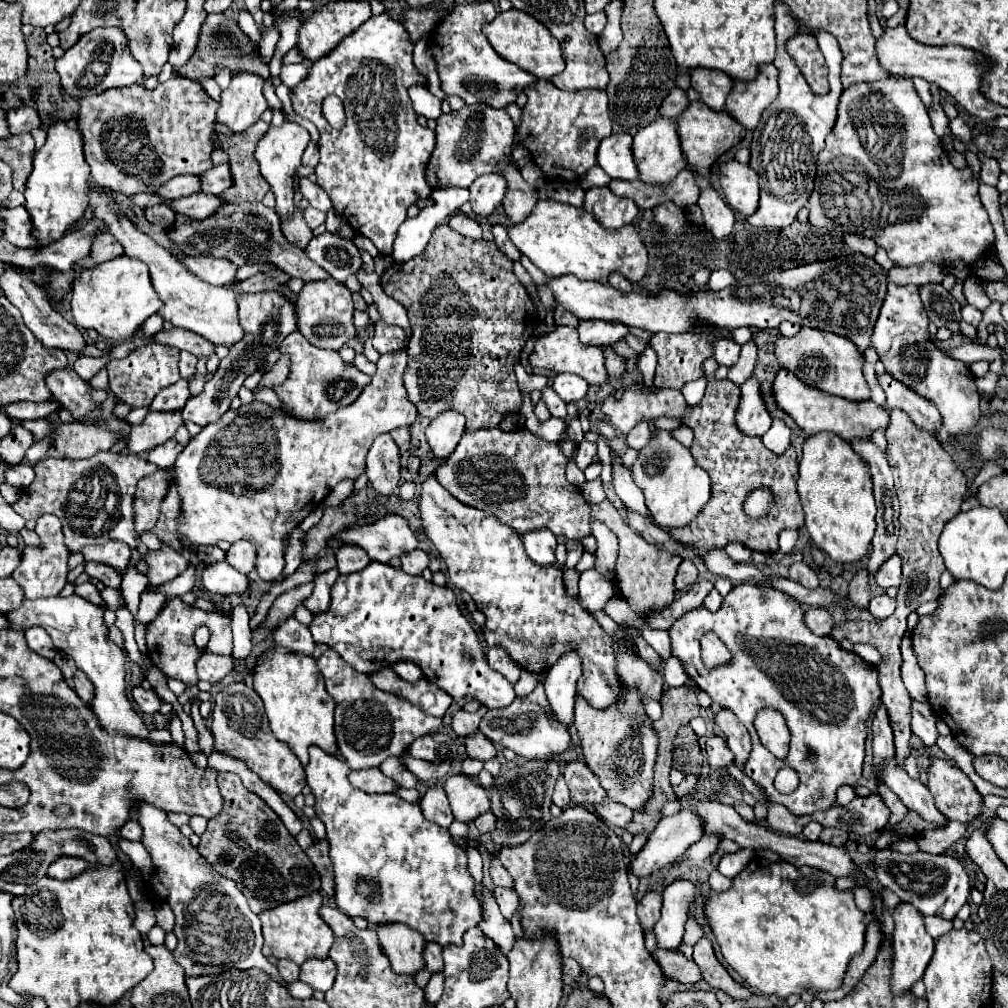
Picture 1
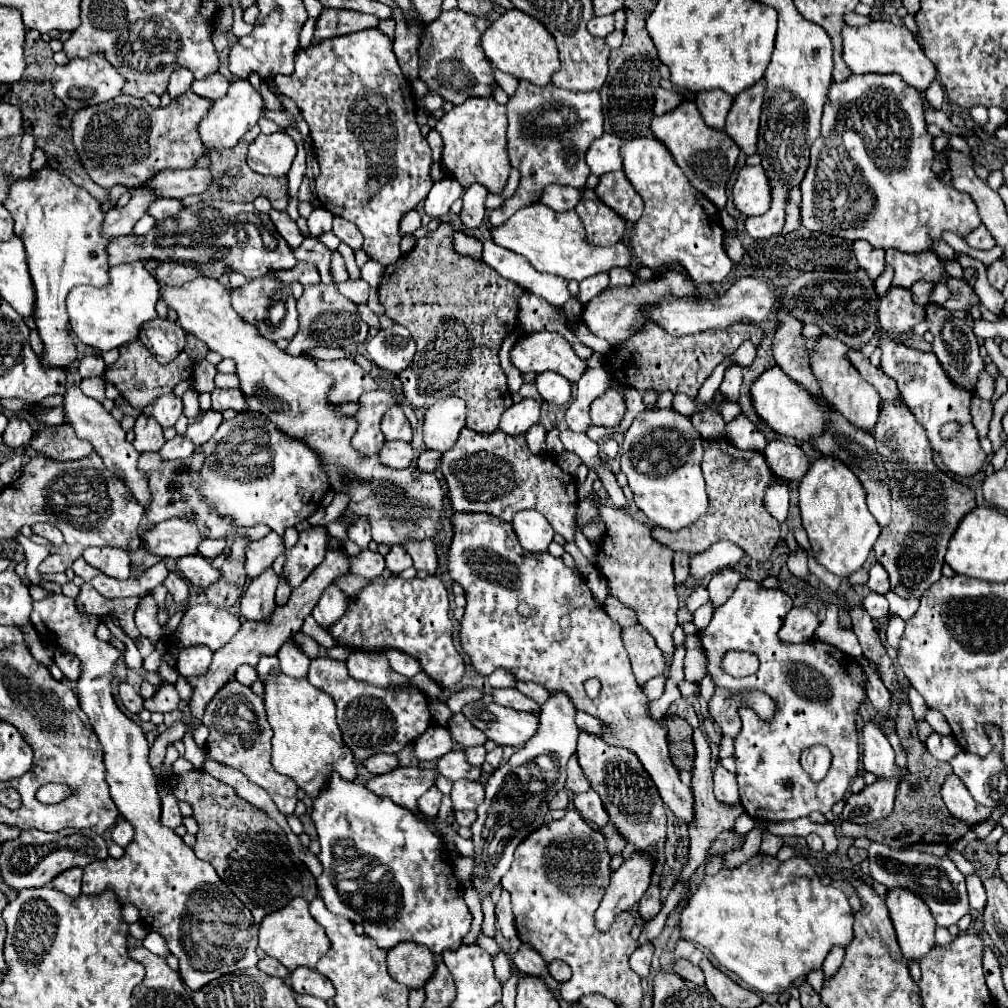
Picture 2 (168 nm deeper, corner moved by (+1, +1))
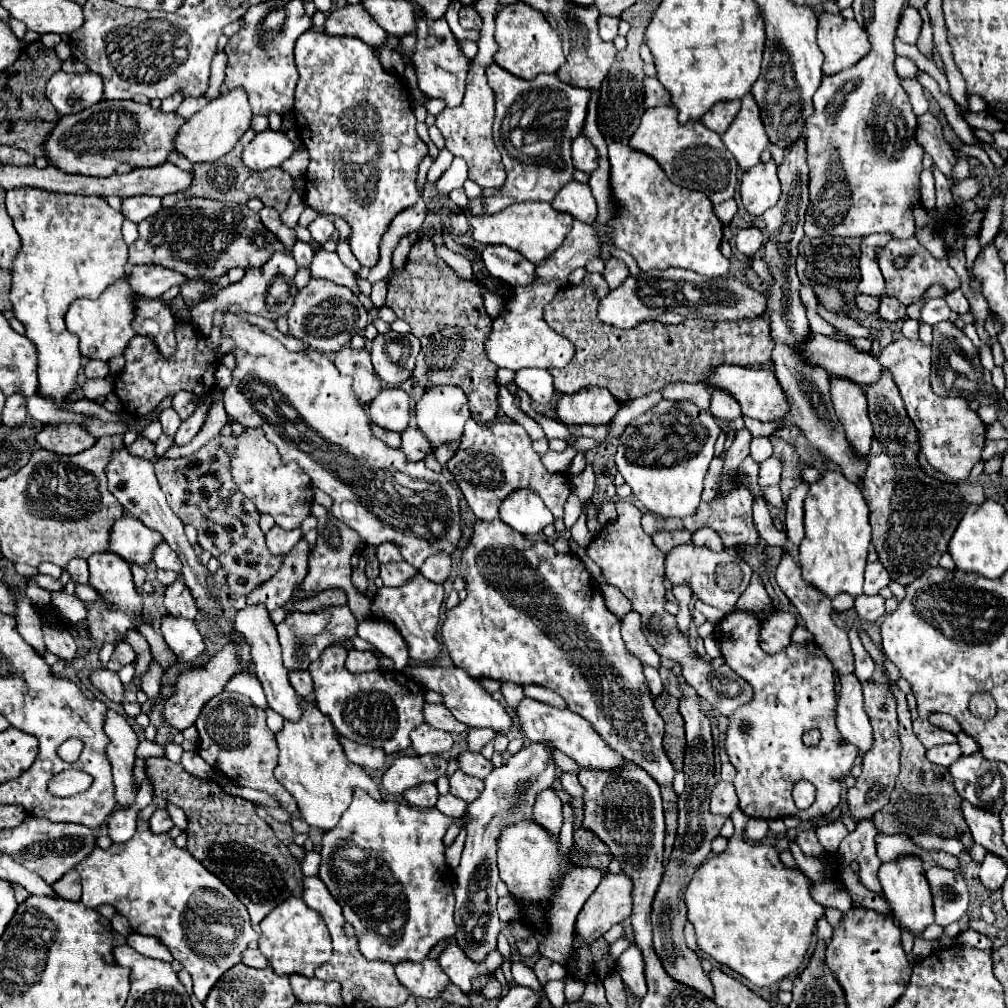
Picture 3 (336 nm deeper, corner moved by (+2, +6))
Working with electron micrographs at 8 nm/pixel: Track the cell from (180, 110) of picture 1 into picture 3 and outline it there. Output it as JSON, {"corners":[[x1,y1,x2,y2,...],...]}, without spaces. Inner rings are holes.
{"corners":[[102,99,80,113,64,115,60,119,56,131,52,131,46,141,46,157,52,165,66,173,92,177,108,177,116,173,120,163,128,163,136,169,156,167,162,165,174,151,174,141,184,121,186,119,178,113,164,113,162,109,154,109,150,105]]}

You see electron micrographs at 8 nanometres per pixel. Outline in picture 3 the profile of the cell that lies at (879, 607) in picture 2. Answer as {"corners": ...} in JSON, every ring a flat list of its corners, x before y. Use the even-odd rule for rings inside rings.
{"corners":[[860,595,856,597,856,603,854,603,856,611,860,617,868,619,868,621,876,621,884,615,884,599,880,595]]}

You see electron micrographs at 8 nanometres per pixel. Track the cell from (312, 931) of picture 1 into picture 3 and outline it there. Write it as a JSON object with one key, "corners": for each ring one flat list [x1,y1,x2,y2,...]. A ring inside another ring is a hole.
{"corners":[[298,897,286,899,284,903,280,903,280,907,274,907,274,911,266,915,260,927,262,933,258,939,258,949,270,959,272,969,280,975,300,973,314,977,314,969,326,963,332,955,332,941,324,919,320,917,320,913,308,909,308,905]]}

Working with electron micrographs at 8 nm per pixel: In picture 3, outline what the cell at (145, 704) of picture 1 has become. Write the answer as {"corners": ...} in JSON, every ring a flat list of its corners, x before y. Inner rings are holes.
{"corners":[[100,669,100,671,94,671,90,675,90,681,114,703,122,703,124,701,124,685,118,677,118,673,110,671,110,669]]}

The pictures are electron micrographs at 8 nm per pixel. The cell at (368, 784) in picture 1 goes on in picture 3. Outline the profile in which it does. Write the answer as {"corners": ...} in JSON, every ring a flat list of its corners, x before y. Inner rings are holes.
{"corners":[[402,755,398,757,392,767,384,773,382,777,382,787,386,793,390,795,404,795,404,791,426,783,426,781,436,781,438,777,442,777,446,773,446,761,440,755]]}

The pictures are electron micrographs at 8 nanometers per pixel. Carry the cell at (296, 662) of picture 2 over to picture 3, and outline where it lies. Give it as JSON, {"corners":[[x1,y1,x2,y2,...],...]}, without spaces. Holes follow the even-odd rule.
{"corners":[[290,671,288,677,290,677,290,683,298,695,310,695,310,697,314,695,312,677,308,671]]}

